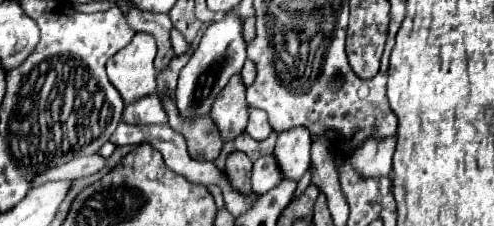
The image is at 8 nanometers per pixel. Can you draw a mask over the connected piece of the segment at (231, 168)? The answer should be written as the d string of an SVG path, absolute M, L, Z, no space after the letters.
M231 151L229 161L225 163L227 175L231 177L231 183L241 193L249 193L251 189L251 159L243 151Z

